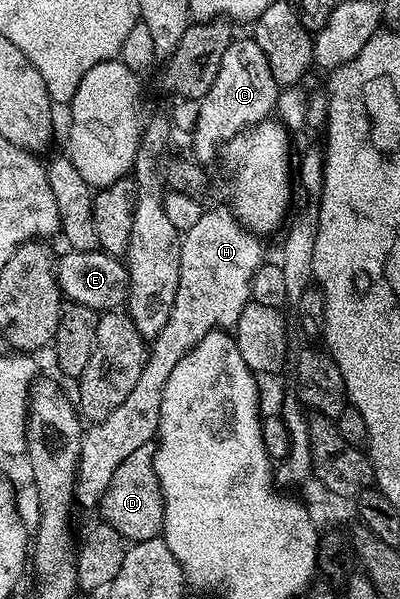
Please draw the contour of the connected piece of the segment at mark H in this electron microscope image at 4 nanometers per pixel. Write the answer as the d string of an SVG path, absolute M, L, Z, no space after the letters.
M227 206L204 211L187 230L184 230L181 235L180 284L176 284L176 300L172 300L172 312L168 312L168 322L149 343L146 363L140 372L140 380L136 380L136 388L132 388L132 392L124 396L124 404L120 404L116 412L112 412L104 420L85 427L78 457L78 474L74 478L78 506L97 507L108 488L108 480L112 480L112 472L116 472L116 468L120 468L120 463L131 452L136 452L136 448L140 448L145 442L155 441L160 418L160 396L172 368L196 343L204 340L208 332L219 328L233 328L236 320L240 320L240 312L244 312L247 302L251 301L250 281L264 263L262 242L258 239L261 237L243 225L237 213Z

